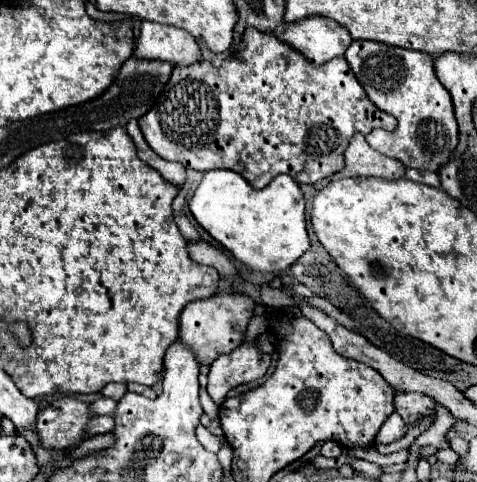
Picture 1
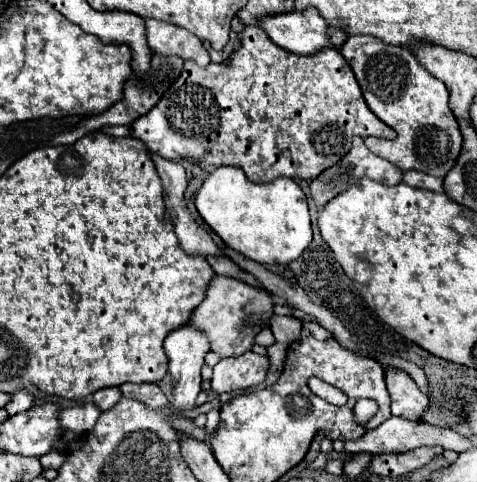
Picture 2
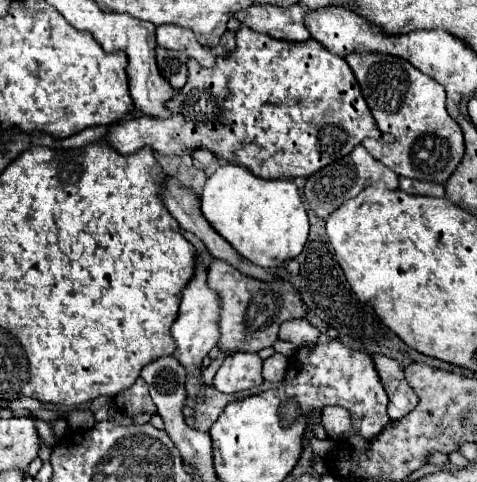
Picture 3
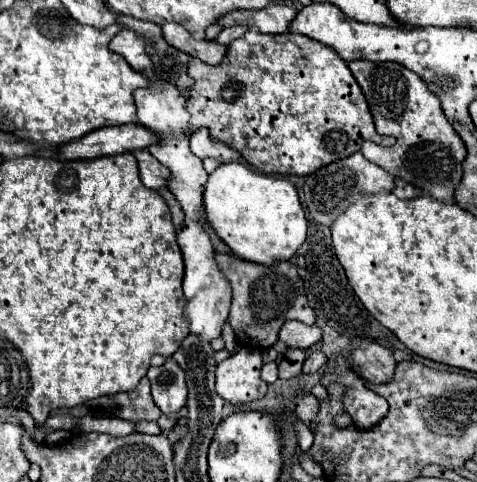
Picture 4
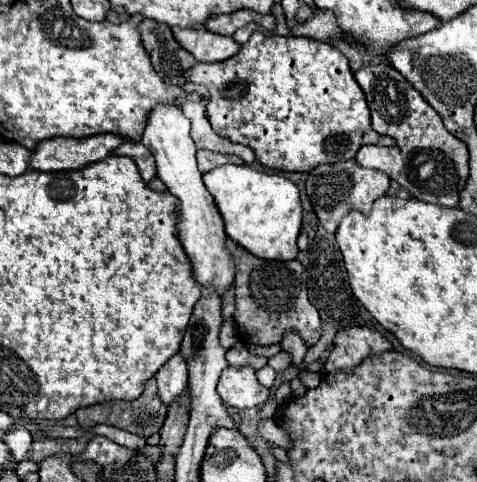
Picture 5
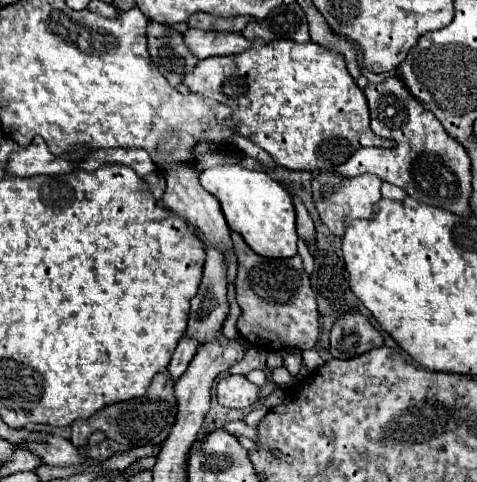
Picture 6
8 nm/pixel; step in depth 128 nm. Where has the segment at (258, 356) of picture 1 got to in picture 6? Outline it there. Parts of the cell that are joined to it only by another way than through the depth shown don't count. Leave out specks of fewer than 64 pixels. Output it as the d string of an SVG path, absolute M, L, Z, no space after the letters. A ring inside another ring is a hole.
M224 376L216 384L216 398L226 408L248 408L248 406L254 406L258 402L258 386L248 382L246 376Z

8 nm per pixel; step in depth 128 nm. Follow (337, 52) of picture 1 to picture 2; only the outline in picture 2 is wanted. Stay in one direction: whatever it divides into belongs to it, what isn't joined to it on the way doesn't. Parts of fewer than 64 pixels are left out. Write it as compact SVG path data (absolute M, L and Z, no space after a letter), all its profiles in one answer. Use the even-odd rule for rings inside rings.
M316 8L264 16L260 18L258 26L268 34L270 40L274 40L274 44L294 54L316 54L318 50L332 46L326 32L328 24L320 12L316 12Z

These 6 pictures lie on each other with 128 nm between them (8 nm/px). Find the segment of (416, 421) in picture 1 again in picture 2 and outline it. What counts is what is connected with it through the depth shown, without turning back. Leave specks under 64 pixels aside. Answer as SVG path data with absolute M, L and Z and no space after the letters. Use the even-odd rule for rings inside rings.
M388 368L386 374L386 386L390 392L390 400L392 400L392 416L400 416L404 420L420 420L424 408L428 406L430 398L420 392L420 388L416 386L416 382L398 368Z

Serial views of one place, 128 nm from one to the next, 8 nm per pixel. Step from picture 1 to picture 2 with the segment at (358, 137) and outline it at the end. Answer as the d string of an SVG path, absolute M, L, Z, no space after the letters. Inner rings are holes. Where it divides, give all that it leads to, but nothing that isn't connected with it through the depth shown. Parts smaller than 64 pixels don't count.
M354 136L350 152L348 152L340 162L336 162L334 166L330 166L328 170L324 170L318 178L314 178L314 180L310 182L312 200L316 202L318 208L322 208L324 204L328 204L328 200L336 198L340 192L348 190L352 184L360 182L362 178L372 178L372 180L378 180L378 182L382 182L382 184L386 184L386 186L396 186L396 184L402 182L402 172L400 172L394 164L388 164L388 160L384 160L384 158L372 154L372 152L366 148L364 140L358 138L358 136Z

